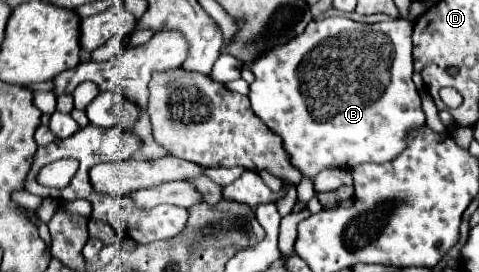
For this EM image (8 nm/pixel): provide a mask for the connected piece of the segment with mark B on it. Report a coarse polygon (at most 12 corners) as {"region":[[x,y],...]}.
{"region":[[312,20],[248,66],[304,176],[390,162],[426,116],[412,24]]}

